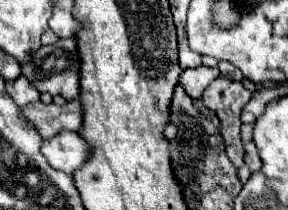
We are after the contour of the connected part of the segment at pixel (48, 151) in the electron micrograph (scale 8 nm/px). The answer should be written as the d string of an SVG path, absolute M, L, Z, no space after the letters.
M63 131L59 133L59 137L43 141L41 153L45 155L45 159L53 169L63 173L73 173L87 161L91 147L77 133Z

